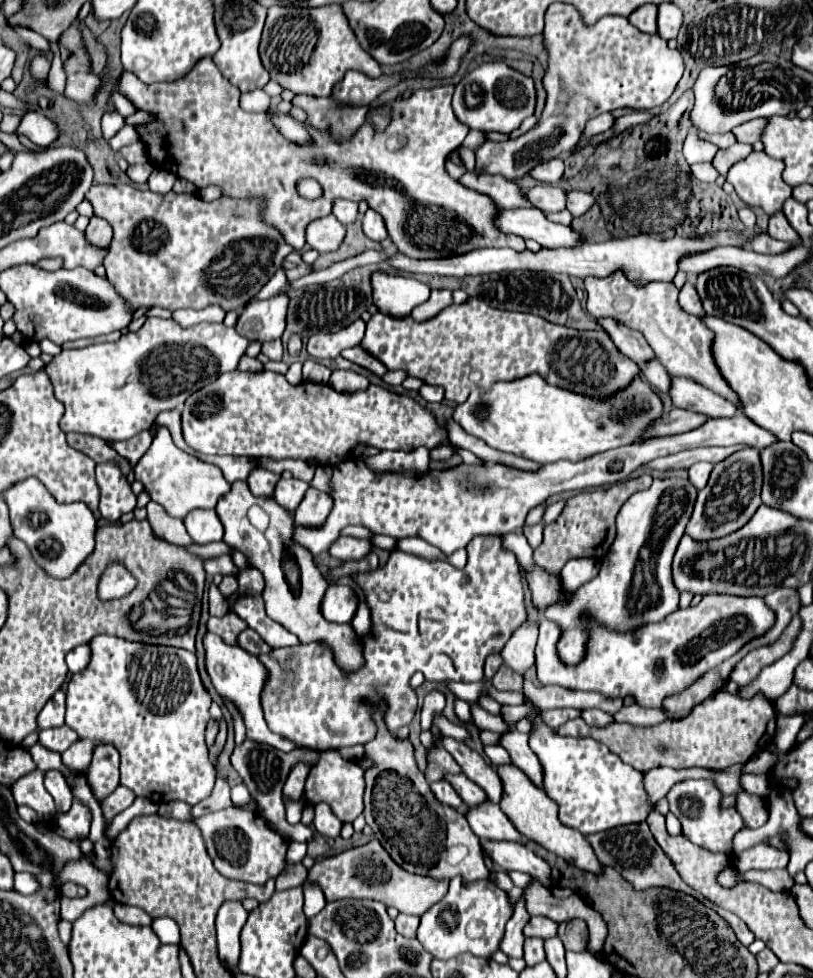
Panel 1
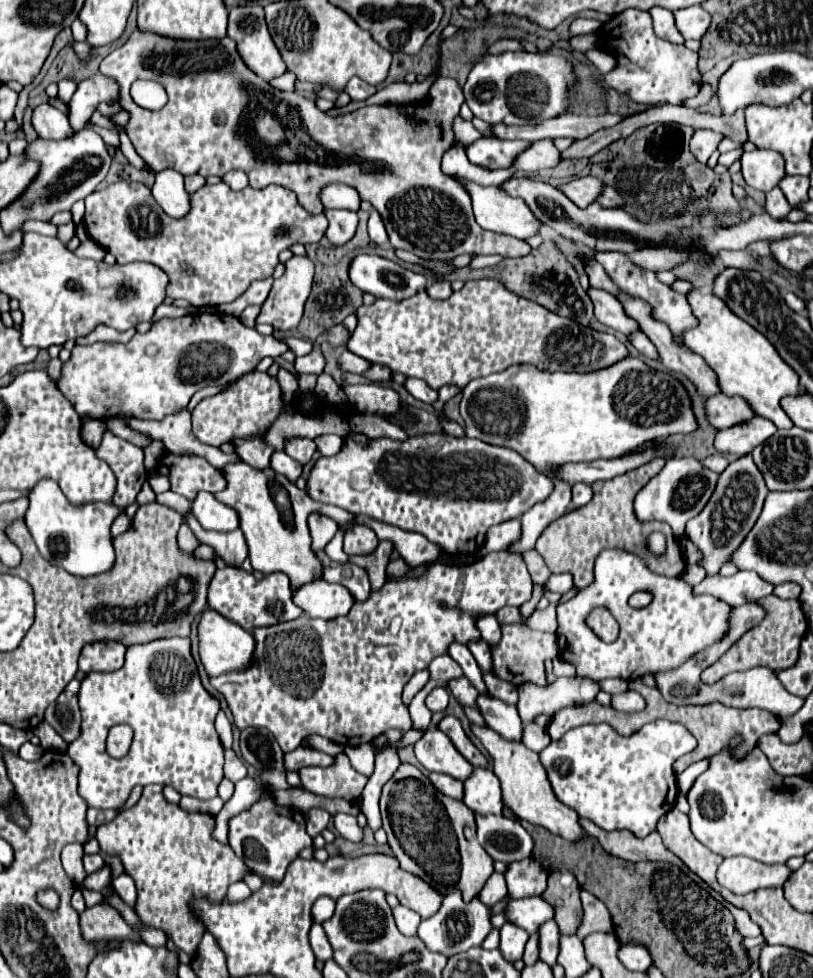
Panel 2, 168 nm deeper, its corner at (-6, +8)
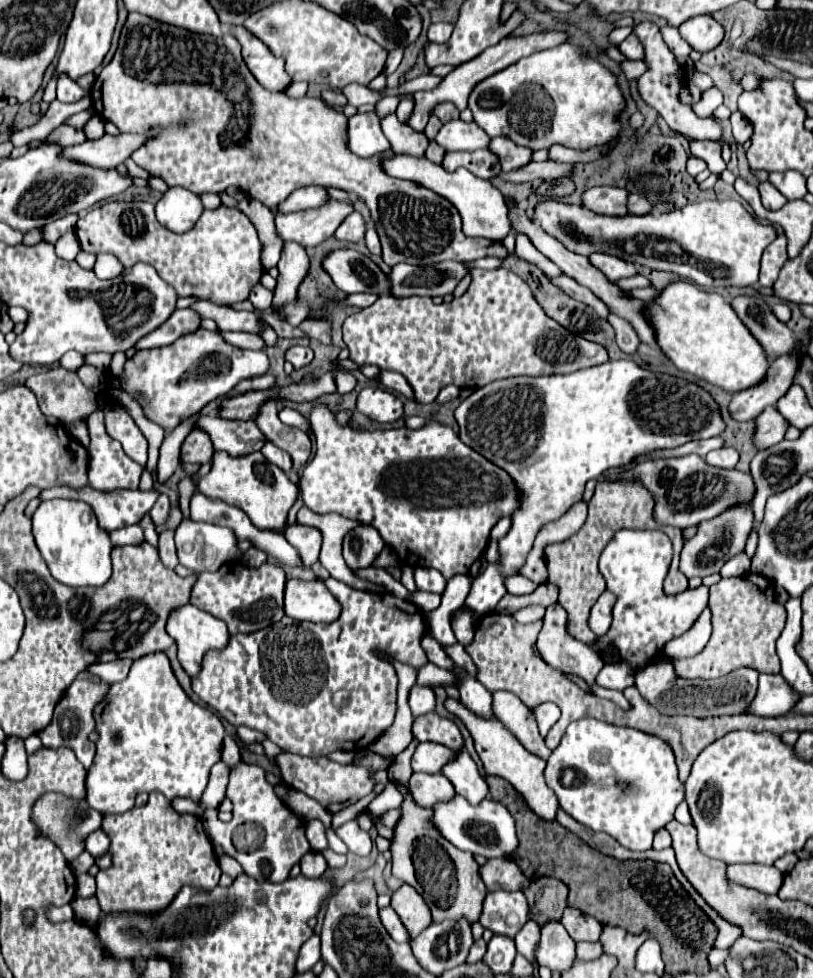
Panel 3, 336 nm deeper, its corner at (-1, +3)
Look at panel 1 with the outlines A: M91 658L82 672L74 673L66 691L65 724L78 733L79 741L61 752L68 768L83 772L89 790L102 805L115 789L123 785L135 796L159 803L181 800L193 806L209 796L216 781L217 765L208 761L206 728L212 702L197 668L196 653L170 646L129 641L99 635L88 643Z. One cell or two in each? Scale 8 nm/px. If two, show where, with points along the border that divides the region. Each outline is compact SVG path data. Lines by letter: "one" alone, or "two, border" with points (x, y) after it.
A: two, border (85, 774), (92, 749), (99, 742), (106, 741), (119, 754), (120, 784)

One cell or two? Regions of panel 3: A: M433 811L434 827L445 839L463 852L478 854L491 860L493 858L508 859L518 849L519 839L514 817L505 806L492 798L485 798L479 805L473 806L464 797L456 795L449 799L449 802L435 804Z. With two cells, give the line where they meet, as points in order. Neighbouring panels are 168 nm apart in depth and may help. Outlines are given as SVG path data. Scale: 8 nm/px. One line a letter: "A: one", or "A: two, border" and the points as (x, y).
A: one

